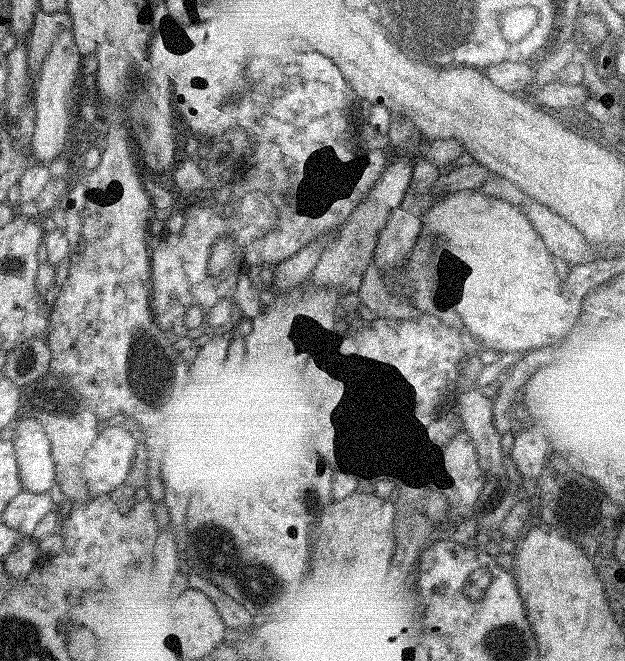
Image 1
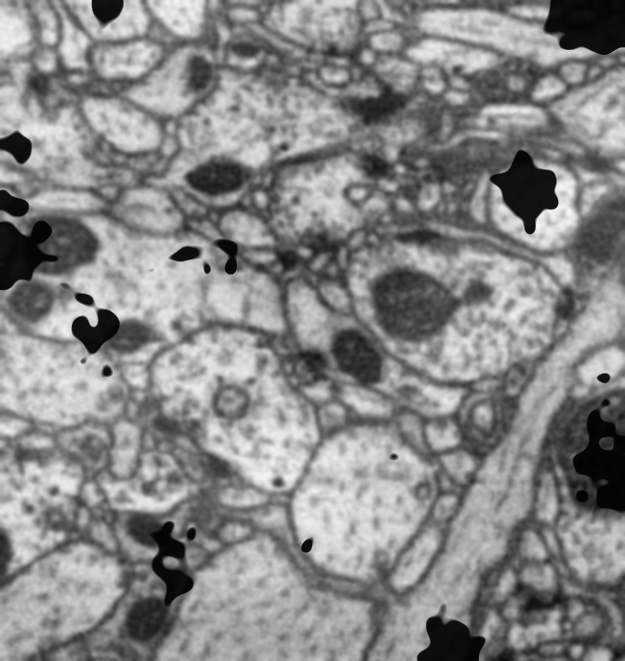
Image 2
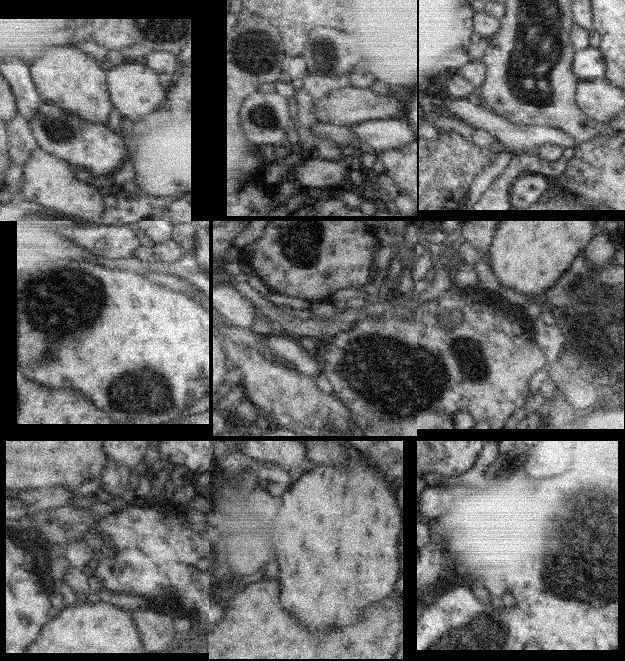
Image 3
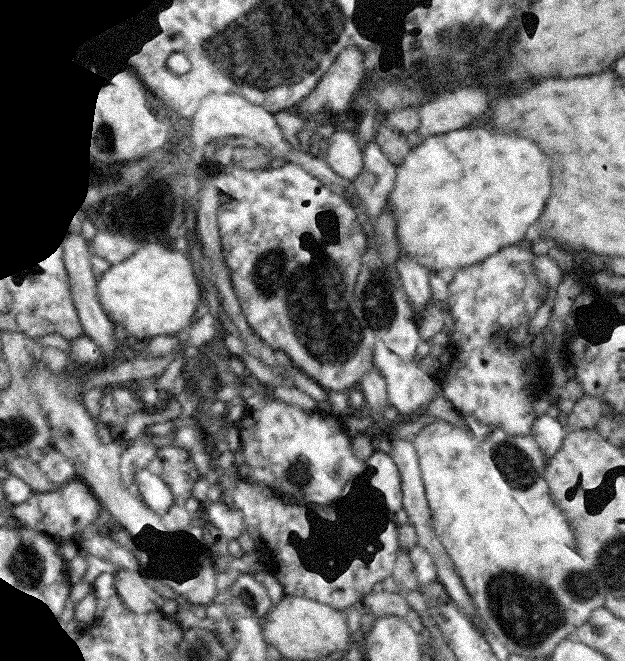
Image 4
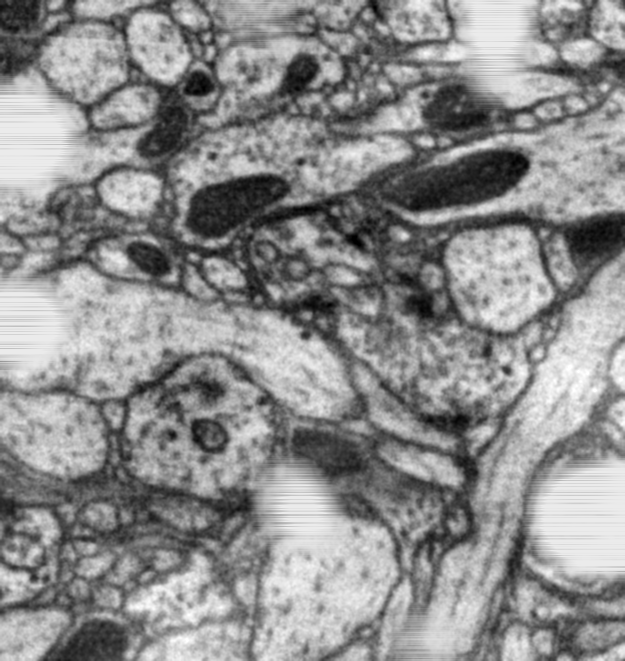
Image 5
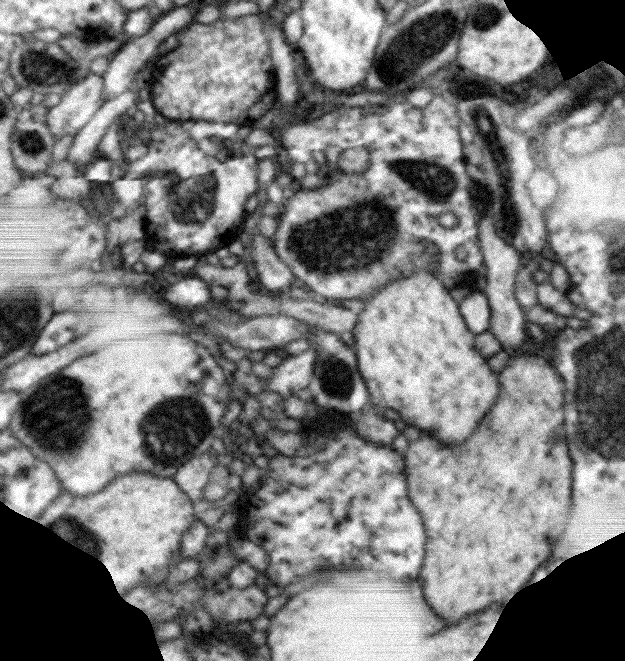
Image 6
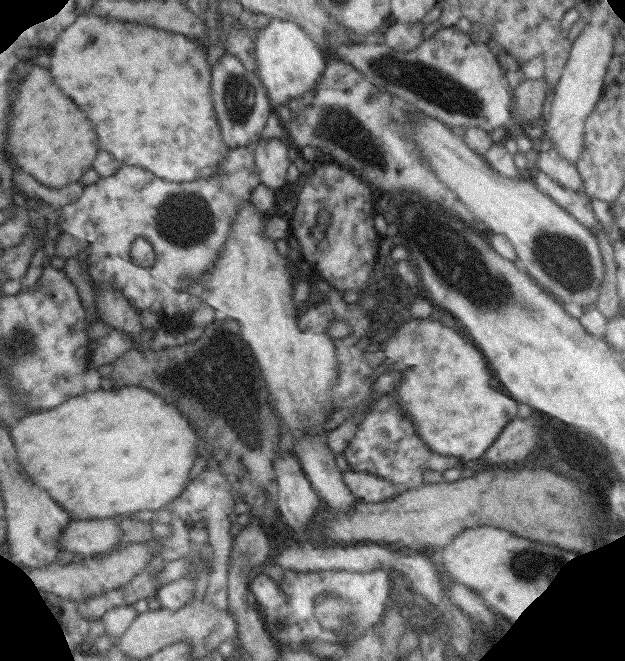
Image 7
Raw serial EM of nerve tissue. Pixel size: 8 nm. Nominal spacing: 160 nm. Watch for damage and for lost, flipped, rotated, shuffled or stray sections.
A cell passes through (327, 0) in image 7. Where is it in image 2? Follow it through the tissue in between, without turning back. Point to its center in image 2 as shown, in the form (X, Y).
(121, 63)

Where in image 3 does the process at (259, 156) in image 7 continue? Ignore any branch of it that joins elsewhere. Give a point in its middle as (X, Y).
(239, 311)

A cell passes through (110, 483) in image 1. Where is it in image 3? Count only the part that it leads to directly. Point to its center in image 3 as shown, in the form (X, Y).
(50, 180)

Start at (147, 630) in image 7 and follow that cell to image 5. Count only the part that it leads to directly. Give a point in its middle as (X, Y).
(530, 604)

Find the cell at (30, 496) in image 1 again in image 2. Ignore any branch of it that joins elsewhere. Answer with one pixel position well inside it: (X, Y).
(75, 49)

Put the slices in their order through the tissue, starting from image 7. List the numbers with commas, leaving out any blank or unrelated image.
7, 5, 1, 2, 4, 3, 6

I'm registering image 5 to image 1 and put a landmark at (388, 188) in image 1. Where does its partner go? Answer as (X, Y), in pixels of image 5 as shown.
(405, 456)

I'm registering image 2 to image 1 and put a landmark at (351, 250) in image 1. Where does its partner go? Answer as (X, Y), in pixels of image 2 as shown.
(368, 363)

